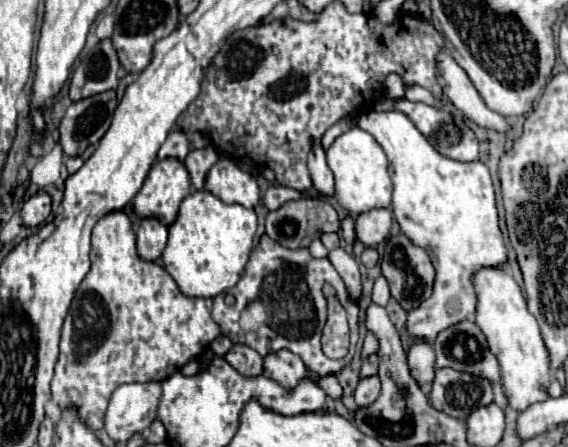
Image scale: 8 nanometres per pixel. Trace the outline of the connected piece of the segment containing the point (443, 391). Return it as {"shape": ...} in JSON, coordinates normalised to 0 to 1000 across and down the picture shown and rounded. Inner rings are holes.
{"shape":[[[783,821],[766,830],[755,897],[769,919],[801,937],[822,937],[829,919],[868,897],[868,875],[861,852]]]}

